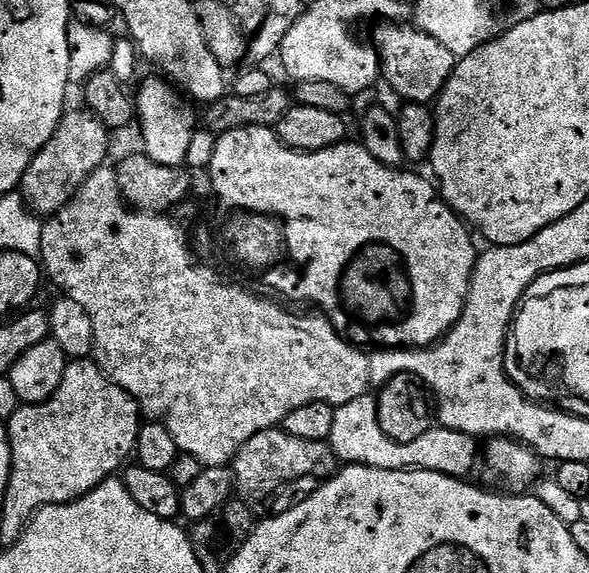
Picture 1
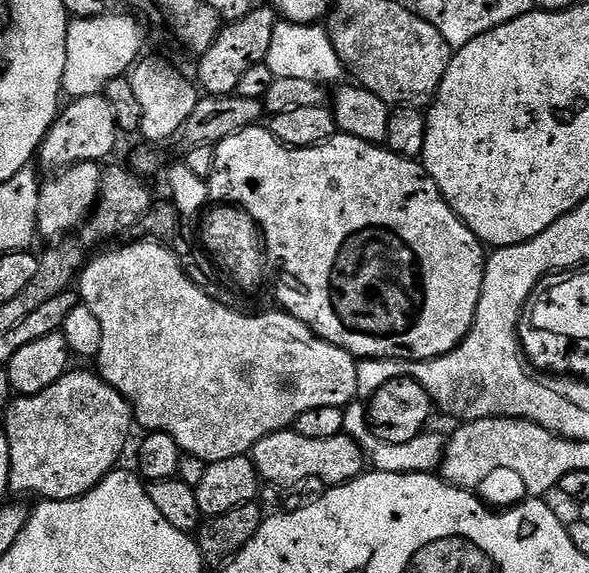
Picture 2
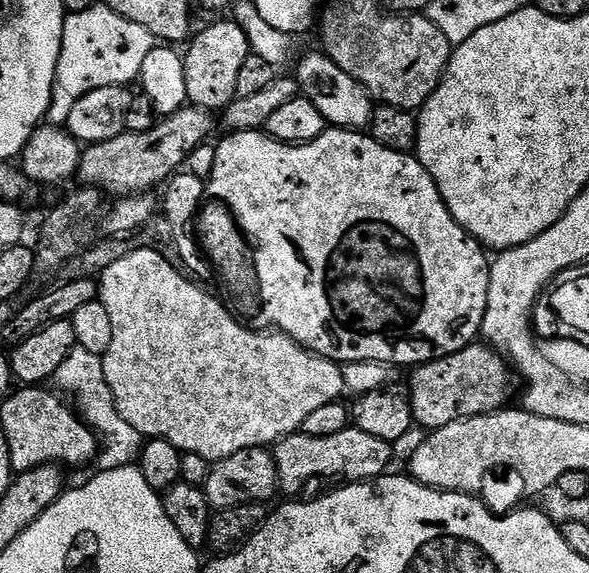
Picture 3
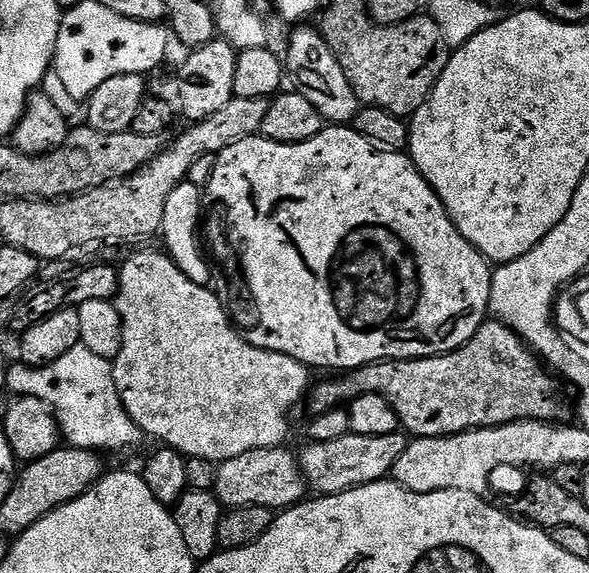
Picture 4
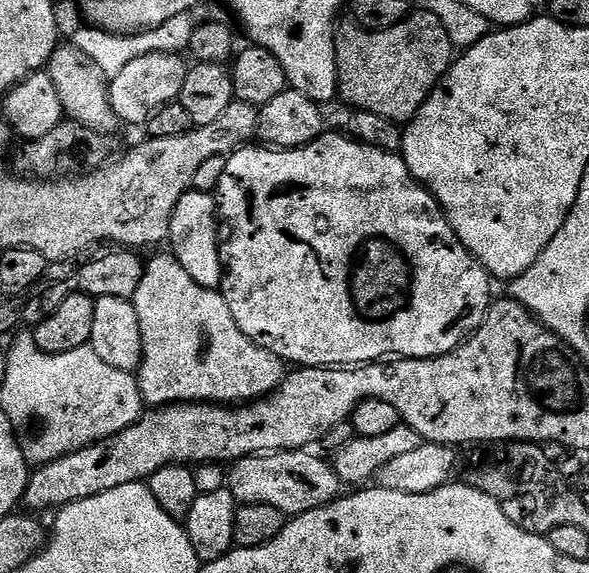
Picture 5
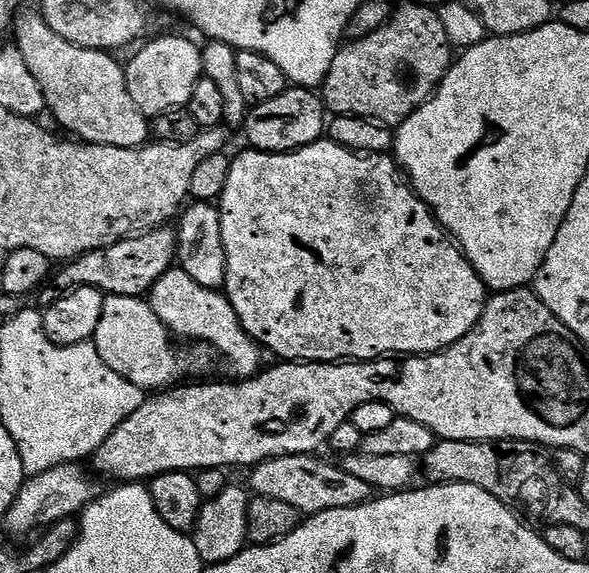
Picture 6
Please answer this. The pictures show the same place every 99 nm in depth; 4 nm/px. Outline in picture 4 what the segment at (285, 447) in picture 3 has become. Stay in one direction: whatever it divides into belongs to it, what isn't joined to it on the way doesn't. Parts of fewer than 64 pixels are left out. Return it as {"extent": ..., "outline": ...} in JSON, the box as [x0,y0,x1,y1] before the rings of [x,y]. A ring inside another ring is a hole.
{"extent":[298,431,409,496],"outline":[[[403,431],[382,434],[382,438],[366,438],[349,434],[342,438],[334,438],[334,442],[309,443],[308,449],[304,453],[301,451],[298,459],[309,489],[321,496],[333,496],[351,488],[366,486],[376,480],[385,479],[391,473],[394,462],[402,458],[409,442],[409,437]]]}

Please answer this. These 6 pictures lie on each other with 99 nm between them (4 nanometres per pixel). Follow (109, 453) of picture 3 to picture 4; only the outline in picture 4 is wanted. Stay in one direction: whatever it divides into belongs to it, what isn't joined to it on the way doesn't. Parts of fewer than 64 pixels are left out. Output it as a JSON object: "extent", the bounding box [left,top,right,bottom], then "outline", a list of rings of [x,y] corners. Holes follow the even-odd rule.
{"extent":[7,344,142,454],"outline":[[[85,344],[74,346],[70,354],[62,354],[62,358],[58,358],[58,362],[50,366],[31,368],[28,364],[13,363],[8,369],[7,391],[12,392],[13,397],[33,396],[48,405],[56,414],[61,437],[73,448],[91,448],[101,454],[109,454],[108,452],[124,452],[142,440],[140,427],[132,421],[130,414],[126,414],[118,386],[114,386],[112,361],[94,354],[94,350],[90,350]]]}

